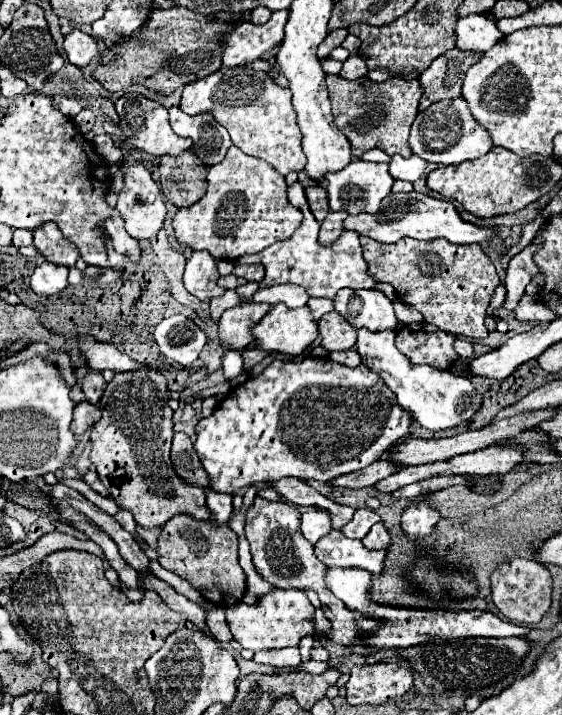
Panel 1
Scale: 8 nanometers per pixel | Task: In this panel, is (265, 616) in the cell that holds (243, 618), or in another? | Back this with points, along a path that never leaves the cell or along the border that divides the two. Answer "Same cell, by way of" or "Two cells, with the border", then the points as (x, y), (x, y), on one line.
Same cell, by way of (254, 615)

